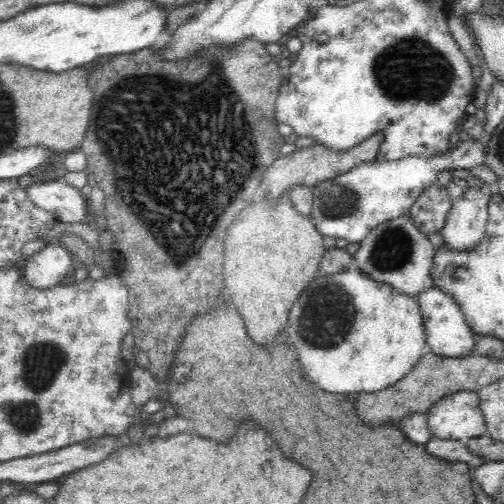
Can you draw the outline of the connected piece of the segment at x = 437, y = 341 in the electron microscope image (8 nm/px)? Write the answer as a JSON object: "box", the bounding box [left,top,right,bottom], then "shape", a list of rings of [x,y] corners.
{"box":[416,286,476,358],"shape":[[[432,286],[416,298],[419,301],[422,319],[424,319],[427,351],[448,358],[463,357],[473,352],[476,334],[470,330],[462,309],[451,296],[448,296],[442,289]]]}

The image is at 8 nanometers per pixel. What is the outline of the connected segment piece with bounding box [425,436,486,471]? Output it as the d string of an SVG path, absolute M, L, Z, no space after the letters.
M432 436L425 444L425 449L435 457L446 459L447 461L466 463L471 471L486 463L484 457L470 453L464 441L442 440Z

